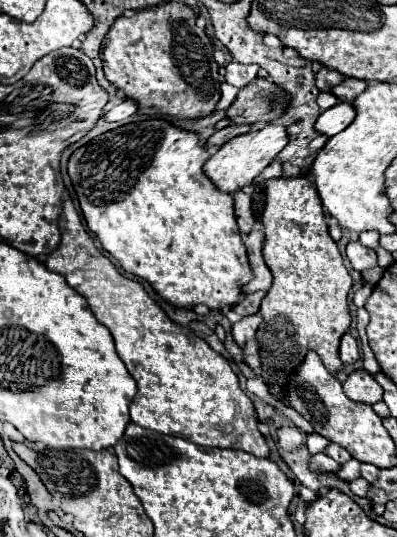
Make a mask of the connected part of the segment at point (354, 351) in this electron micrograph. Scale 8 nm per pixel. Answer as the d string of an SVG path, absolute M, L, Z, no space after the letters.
M345 333L341 339L341 361L343 363L355 363L359 359L359 345L353 335Z

